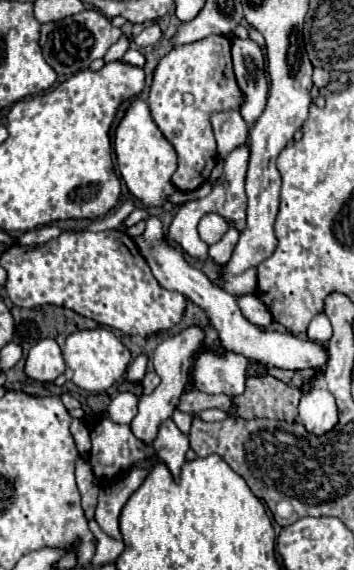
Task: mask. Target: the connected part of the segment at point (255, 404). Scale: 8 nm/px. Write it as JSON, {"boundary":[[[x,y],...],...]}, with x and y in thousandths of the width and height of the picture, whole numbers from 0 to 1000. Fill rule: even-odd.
{"boundary":[[[774,660],[701,663],[689,691],[655,695],[650,733],[774,733],[831,740],[842,730],[842,705],[853,698],[847,681],[819,681]]]}

